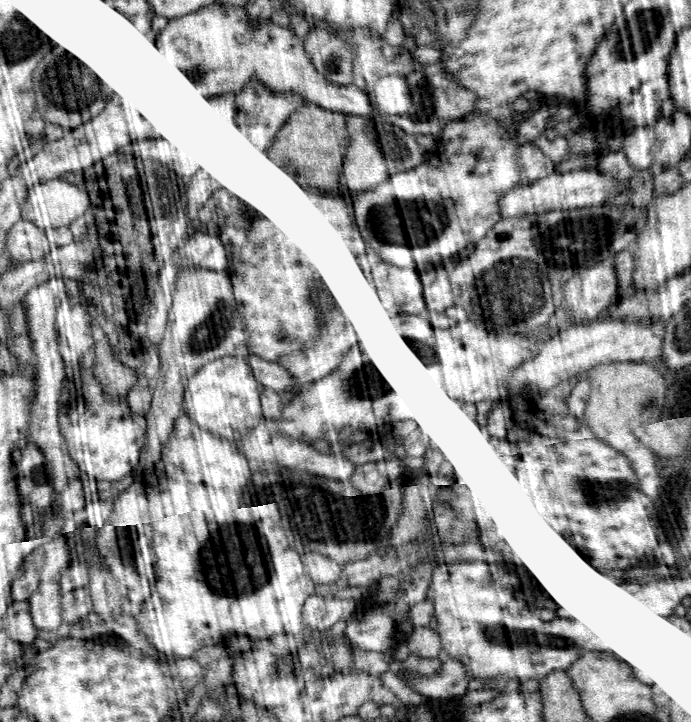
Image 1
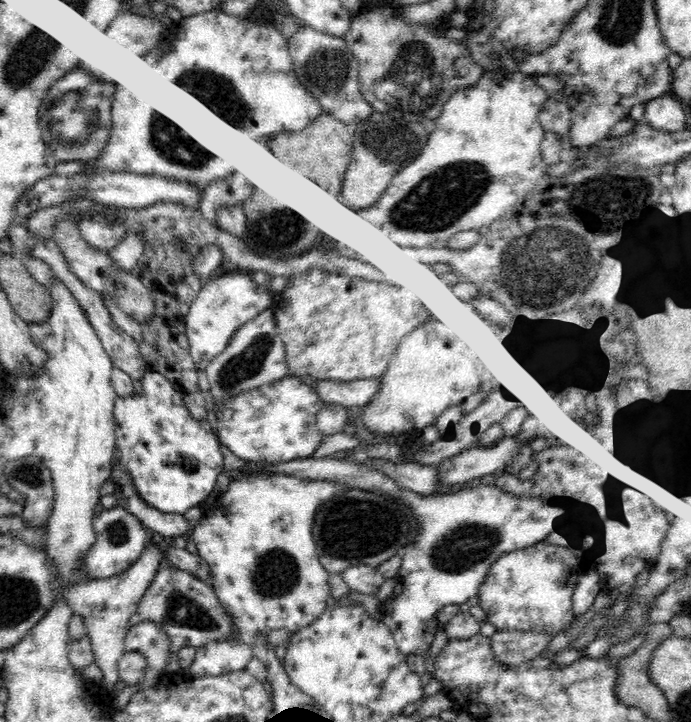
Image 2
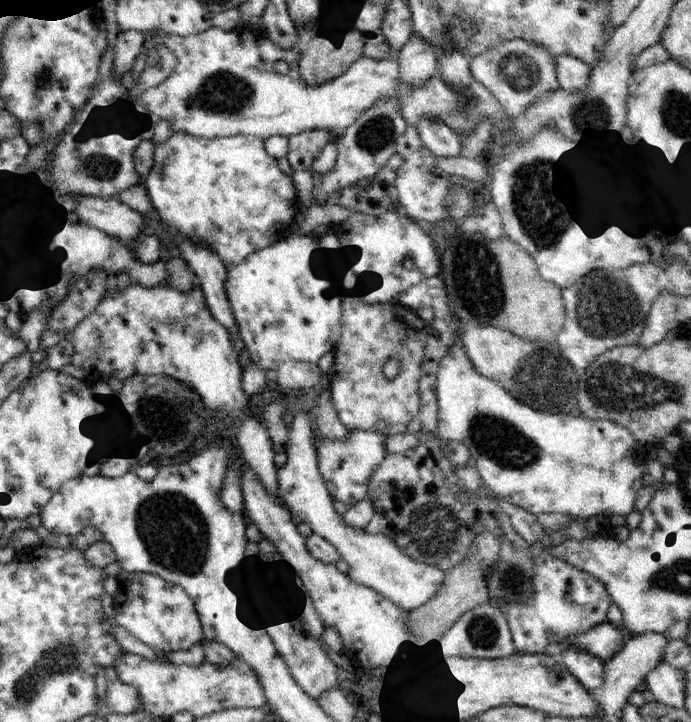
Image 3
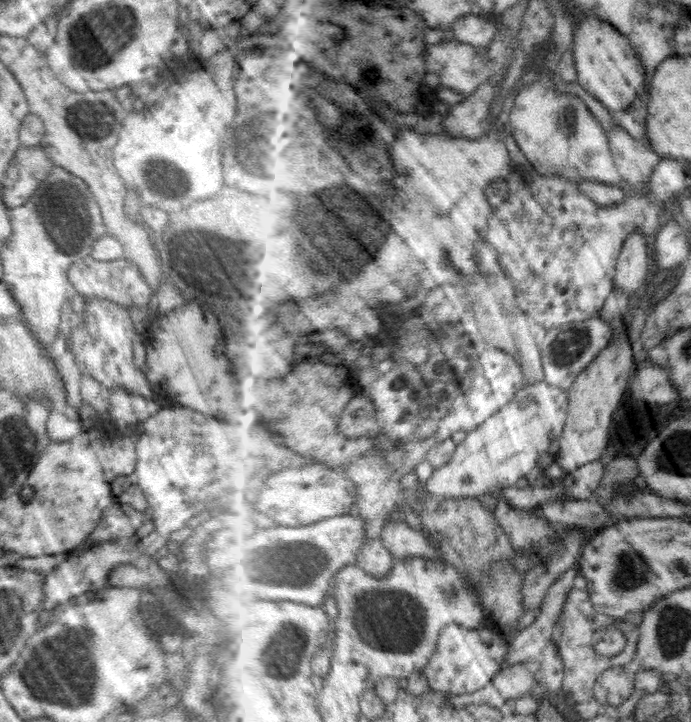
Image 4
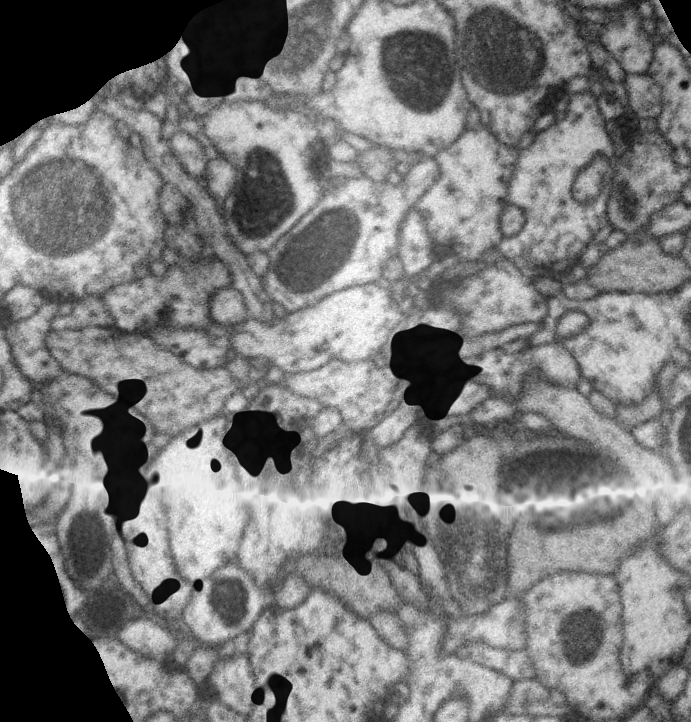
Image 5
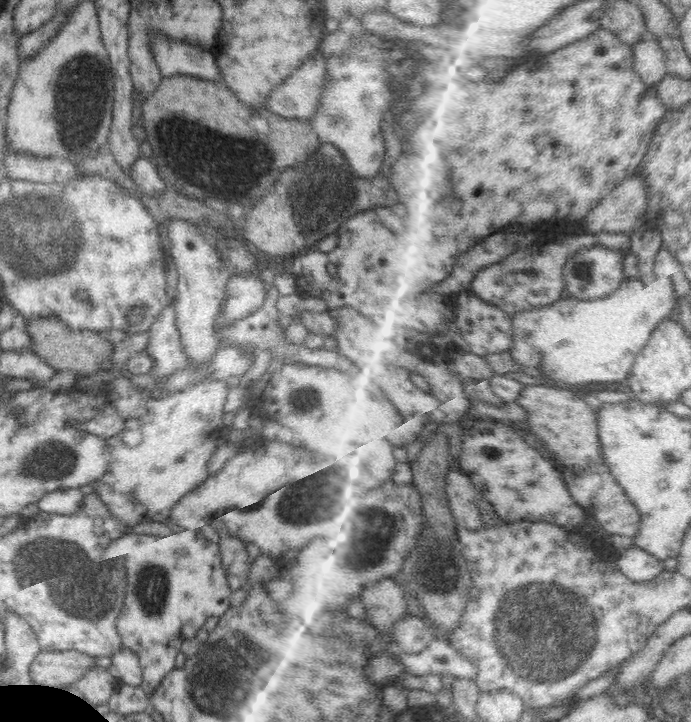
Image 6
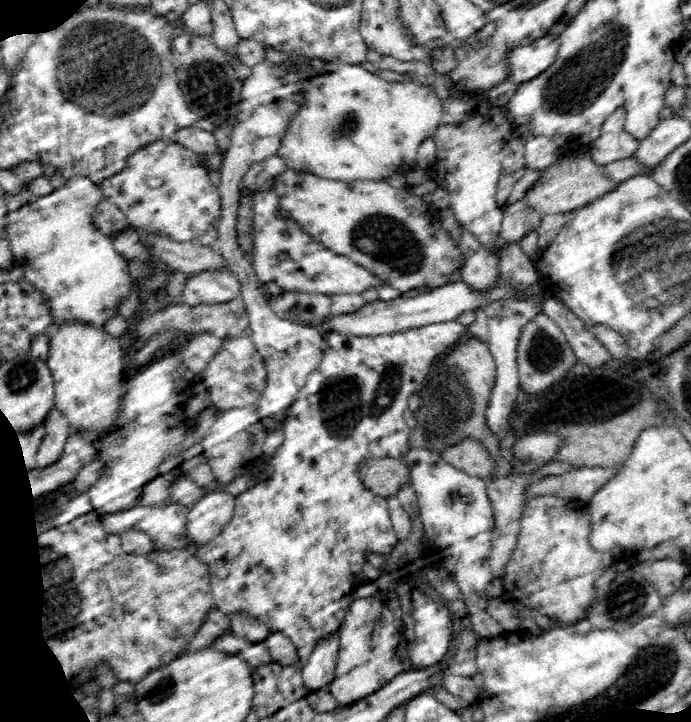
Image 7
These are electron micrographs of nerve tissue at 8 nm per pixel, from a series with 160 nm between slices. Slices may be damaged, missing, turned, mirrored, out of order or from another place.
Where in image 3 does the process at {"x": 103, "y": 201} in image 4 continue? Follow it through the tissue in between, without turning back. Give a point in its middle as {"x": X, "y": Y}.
{"x": 593, "y": 117}

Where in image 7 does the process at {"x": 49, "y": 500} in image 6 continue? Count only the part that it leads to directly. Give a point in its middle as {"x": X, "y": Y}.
{"x": 530, "y": 60}

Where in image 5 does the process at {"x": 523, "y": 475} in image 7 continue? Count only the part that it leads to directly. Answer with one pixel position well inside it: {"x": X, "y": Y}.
{"x": 503, "y": 626}

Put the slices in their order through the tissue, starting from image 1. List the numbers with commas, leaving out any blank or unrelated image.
1, 2, 3, 4, 5, 6, 7

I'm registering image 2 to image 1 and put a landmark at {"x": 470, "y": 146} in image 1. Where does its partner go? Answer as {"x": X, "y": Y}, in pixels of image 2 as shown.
{"x": 479, "y": 126}

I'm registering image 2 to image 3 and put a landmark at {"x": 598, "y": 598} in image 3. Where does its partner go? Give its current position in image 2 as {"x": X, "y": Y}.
{"x": 630, "y": 118}

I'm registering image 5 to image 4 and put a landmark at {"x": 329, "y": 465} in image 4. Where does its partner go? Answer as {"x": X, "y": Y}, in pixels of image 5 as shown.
{"x": 333, "y": 358}

